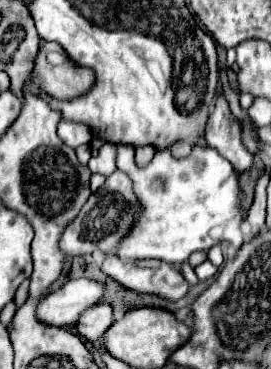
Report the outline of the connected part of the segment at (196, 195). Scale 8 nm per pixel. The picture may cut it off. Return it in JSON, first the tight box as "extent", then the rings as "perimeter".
{"extent":[116,145,246,263],"perimeter":[[[120,145],[116,165],[134,181],[134,193],[138,193],[142,205],[142,217],[134,225],[134,229],[122,239],[118,247],[118,255],[124,259],[160,259],[166,263],[182,263],[194,251],[208,251],[218,241],[228,241],[236,249],[242,245],[240,225],[246,217],[242,207],[242,187],[234,167],[216,151],[216,149],[202,149],[192,147],[192,155],[186,159],[174,159],[169,149],[158,150],[154,159],[146,167],[138,167],[134,161],[134,147]]]}

